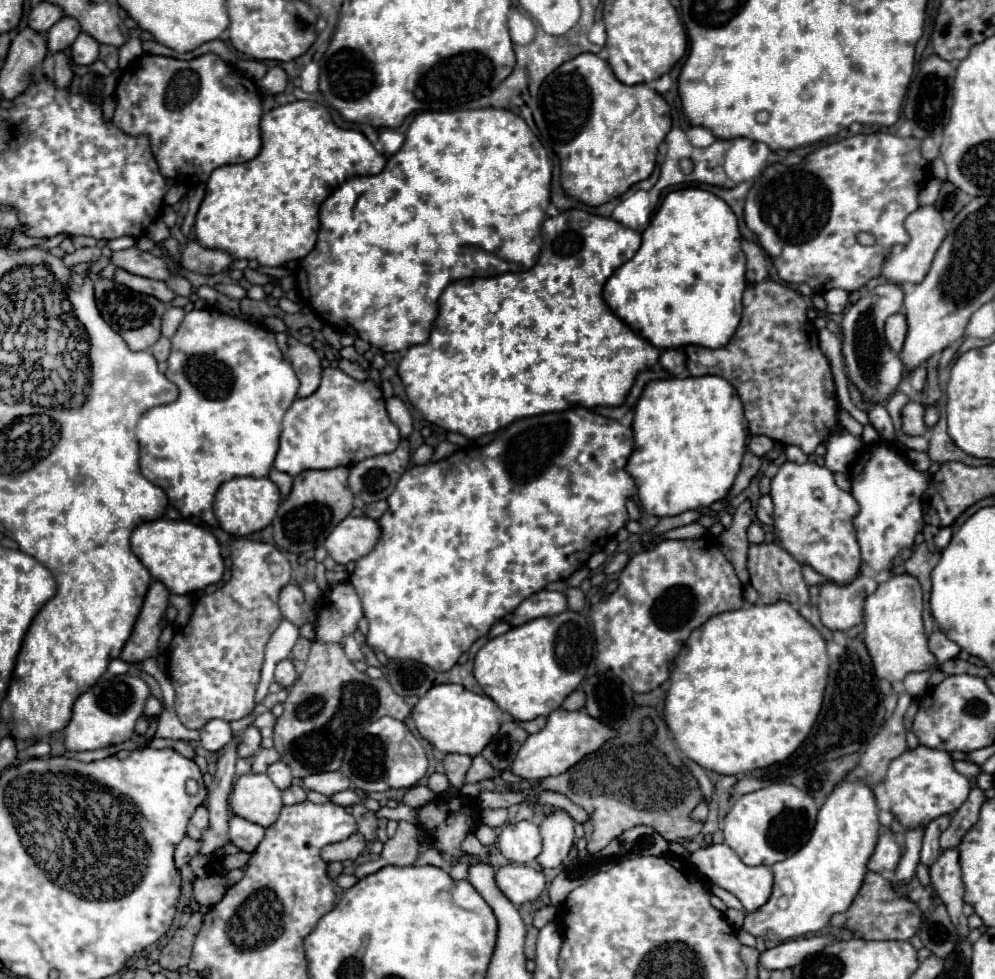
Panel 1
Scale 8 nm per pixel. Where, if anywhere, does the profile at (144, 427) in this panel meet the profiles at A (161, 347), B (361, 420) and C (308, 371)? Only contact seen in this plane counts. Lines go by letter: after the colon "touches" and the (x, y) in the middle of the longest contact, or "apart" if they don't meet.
A: touches (170, 350)
B: touches (280, 431)
C: touches (295, 373)

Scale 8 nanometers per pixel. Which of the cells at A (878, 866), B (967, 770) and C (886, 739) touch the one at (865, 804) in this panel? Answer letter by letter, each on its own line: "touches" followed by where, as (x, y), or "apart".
A: touches (874, 850)
B: apart
C: touches (866, 782)

